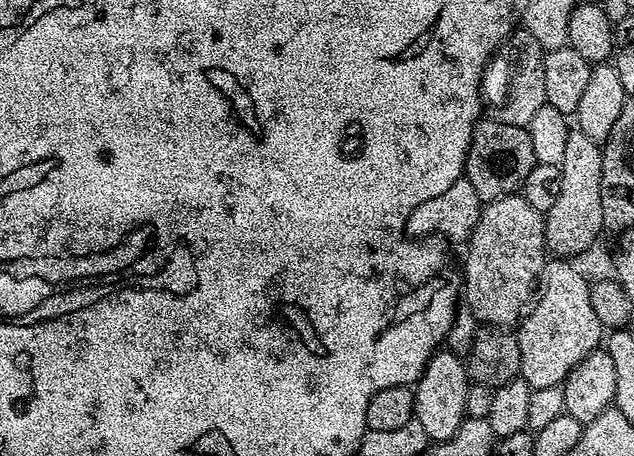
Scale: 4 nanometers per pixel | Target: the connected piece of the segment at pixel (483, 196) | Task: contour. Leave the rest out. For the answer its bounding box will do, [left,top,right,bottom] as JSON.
[463,118,536,201]

